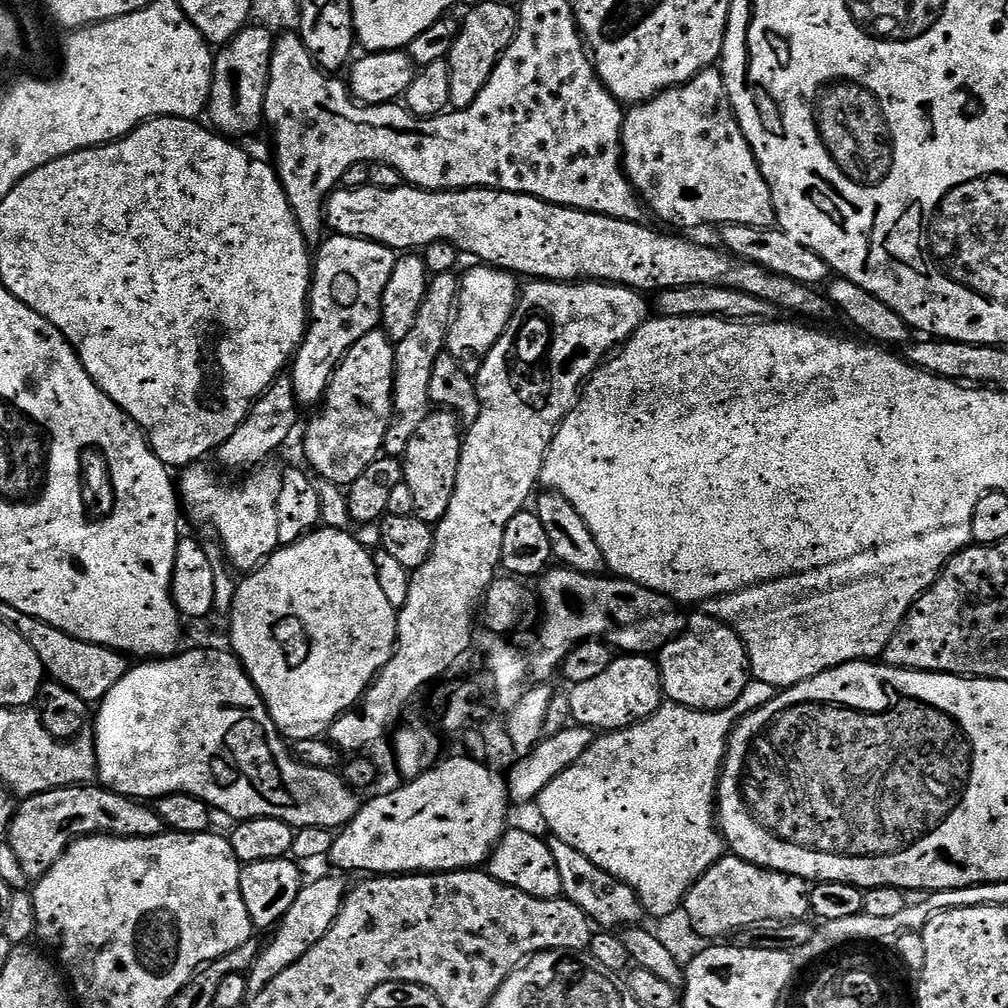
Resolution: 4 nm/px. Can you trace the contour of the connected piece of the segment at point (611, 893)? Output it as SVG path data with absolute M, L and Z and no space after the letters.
M549 837L547 839L550 852L557 863L558 874L561 875L561 895L572 902L589 916L599 927L606 930L618 930L625 927L633 927L641 923L644 916L640 900L632 888L625 883L606 874L604 870L596 866L584 854L566 845L561 839Z

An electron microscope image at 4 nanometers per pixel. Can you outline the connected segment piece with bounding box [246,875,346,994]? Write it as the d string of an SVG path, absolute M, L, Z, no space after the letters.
M324 876L321 880L314 881L313 884L305 883L301 887L298 898L294 900L290 910L277 925L274 938L270 944L265 943L261 947L260 957L256 959L256 963L247 973L247 991L249 993L261 992L267 984L274 982L274 978L278 978L278 974L282 974L282 970L294 966L294 962L298 962L298 958L302 958L302 954L307 953L304 948L310 951L330 930L330 926L338 918L346 895L346 887L344 888L343 882L339 880L341 877L336 876Z

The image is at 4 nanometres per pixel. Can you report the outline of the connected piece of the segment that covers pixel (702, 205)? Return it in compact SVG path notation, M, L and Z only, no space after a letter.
M713 66L702 70L679 88L668 88L644 104L627 109L624 133L620 139L622 167L637 196L660 220L681 224L684 228L700 228L703 224L745 224L770 228L776 224L772 191L760 173L752 147L740 129L736 112L728 100L724 73Z

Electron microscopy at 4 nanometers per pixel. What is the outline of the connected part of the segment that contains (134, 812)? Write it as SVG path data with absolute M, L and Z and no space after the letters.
M61 786L58 790L43 792L37 796L27 797L17 807L16 814L12 818L12 824L8 827L7 843L11 844L14 854L18 854L18 862L22 862L22 870L28 875L29 881L35 882L41 876L47 874L50 866L62 858L62 854L76 840L83 836L125 836L126 838L154 838L163 836L166 829L162 818L157 814L155 807L139 800L133 800L131 796L120 796L117 792L110 792L103 786L86 788L87 786Z

